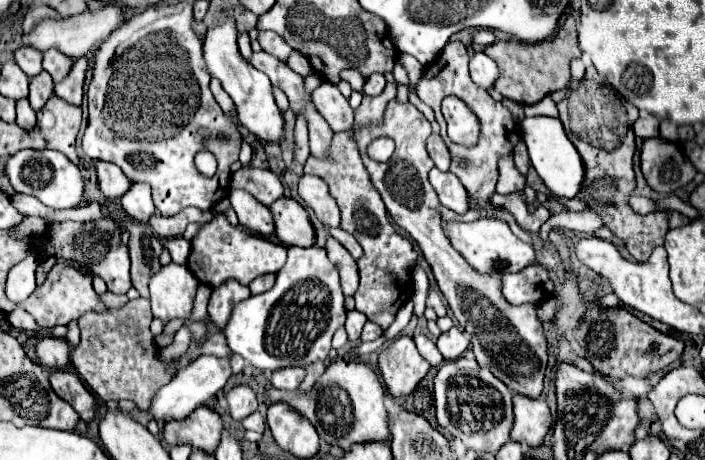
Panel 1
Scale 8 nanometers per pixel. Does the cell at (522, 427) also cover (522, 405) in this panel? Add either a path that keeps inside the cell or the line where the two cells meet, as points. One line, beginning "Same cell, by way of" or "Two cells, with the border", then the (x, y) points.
Same cell, by way of (523, 416)

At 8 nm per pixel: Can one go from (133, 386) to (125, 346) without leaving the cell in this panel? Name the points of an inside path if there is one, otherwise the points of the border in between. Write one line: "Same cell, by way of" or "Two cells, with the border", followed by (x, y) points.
Same cell, by way of (126, 365)

